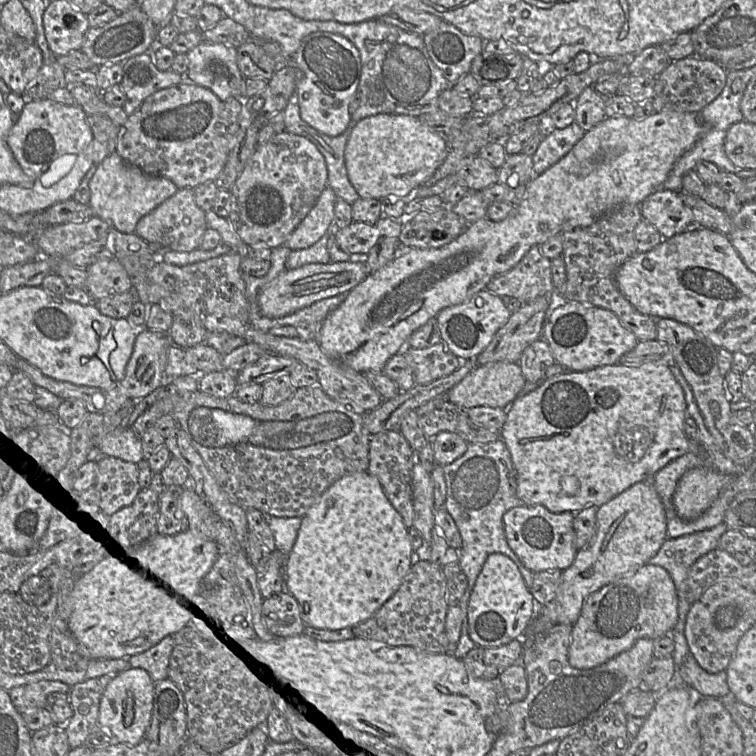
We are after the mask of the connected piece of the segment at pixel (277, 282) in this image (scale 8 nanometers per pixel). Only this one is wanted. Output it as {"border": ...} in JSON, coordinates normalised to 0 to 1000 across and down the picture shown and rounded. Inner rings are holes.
{"border":[[[485,345],[415,348],[376,357],[343,386],[343,409],[354,421],[376,419],[426,396],[460,388],[488,362]]]}

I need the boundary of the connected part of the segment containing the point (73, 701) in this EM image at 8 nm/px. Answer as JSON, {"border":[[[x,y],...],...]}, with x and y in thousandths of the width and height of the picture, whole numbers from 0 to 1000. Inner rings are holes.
{"border":[[[139,892],[93,909],[91,930],[97,944],[85,959],[93,991],[114,985],[115,975],[130,954],[135,918],[151,894]]]}

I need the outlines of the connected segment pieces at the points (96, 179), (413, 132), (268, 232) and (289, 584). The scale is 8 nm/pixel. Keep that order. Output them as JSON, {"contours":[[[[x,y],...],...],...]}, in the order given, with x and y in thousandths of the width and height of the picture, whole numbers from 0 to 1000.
{"contours":[[[[155,201],[139,209],[118,242],[120,261],[118,272],[124,286],[142,292],[147,300],[163,308],[176,308],[184,291],[230,258],[235,249],[224,237],[198,231],[169,217]]],[[[503,149],[481,156],[470,164],[456,196],[456,218],[460,235],[478,262],[536,263],[545,251],[567,245],[567,238],[587,214],[591,204],[591,185],[583,177],[569,172],[554,155]]],[[[373,173],[340,192],[335,205],[304,250],[304,279],[300,290],[327,324],[366,328],[418,270],[434,245],[430,210],[409,184]]],[[[487,623],[460,628],[440,639],[399,684],[390,720],[380,737],[377,761],[378,780],[382,782],[394,795],[398,816],[406,828],[437,833],[467,831],[491,817],[528,779],[534,763],[544,751],[545,730],[546,726],[540,698],[534,694],[530,681],[516,665],[501,635]]]]}

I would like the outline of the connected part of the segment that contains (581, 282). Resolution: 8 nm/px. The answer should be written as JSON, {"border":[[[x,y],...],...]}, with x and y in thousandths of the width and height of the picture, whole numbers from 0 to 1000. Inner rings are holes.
{"border":[[[824,270],[798,283],[784,296],[745,308],[749,380],[743,399],[765,398],[810,411],[844,451],[866,450],[869,431],[858,417],[847,414],[825,392],[815,373],[821,351],[843,335],[839,304],[849,290],[847,270]]]}

